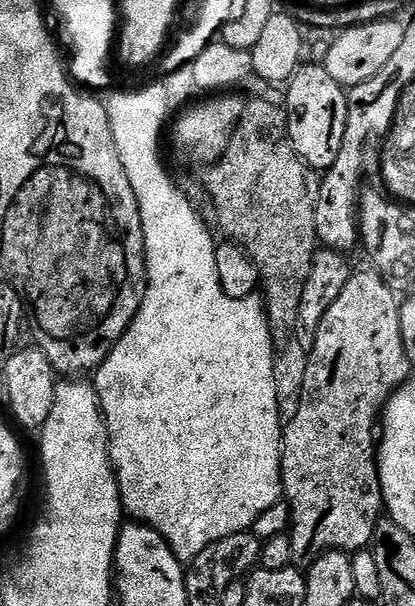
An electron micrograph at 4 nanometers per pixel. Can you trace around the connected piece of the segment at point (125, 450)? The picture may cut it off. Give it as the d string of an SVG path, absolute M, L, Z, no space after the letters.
M183 68L183 70L175 70L172 74L165 75L160 82L155 82L144 90L131 90L128 94L115 94L111 99L106 99L109 128L113 132L113 140L117 144L117 152L125 168L125 176L129 176L133 196L137 196L137 204L141 212L141 228L145 236L145 256L147 257L147 291L145 300L137 316L129 324L125 336L93 374L93 385L99 397L99 407L103 409L103 418L107 422L111 464L115 467L115 479L119 482L123 513L128 519L142 522L145 526L153 526L157 532L161 532L161 536L165 536L171 551L184 564L190 564L194 558L201 556L201 552L205 552L205 548L209 548L209 544L225 536L248 533L257 519L264 516L269 508L273 508L283 498L284 423L279 417L277 408L277 384L275 383L277 347L271 338L266 305L262 301L255 302L254 297L225 296L221 288L221 276L217 276L216 239L211 239L202 216L195 211L194 204L179 191L178 184L171 179L170 172L163 167L163 158L159 155L159 141L163 138L163 129L166 128L167 121L169 121L169 126L172 119L192 101L191 94L195 93L193 72L189 68Z

